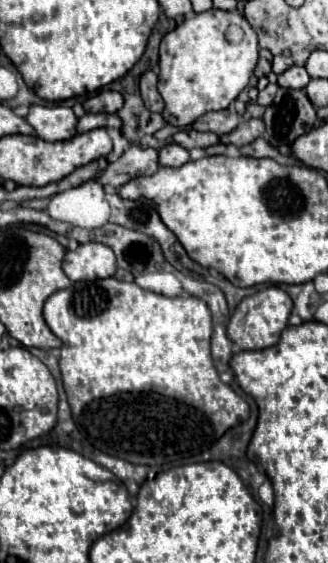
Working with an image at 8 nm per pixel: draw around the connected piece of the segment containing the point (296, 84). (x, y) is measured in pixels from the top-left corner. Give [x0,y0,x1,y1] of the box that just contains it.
[277,67,311,89]

